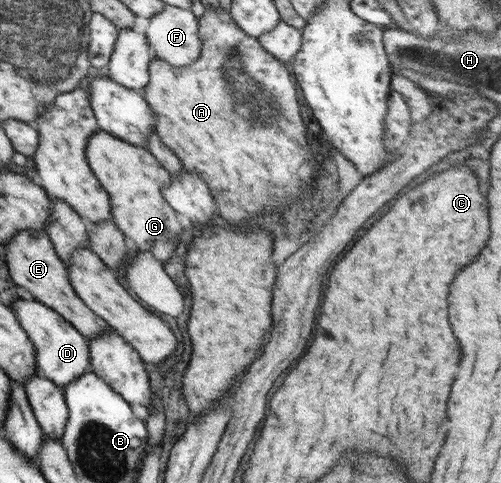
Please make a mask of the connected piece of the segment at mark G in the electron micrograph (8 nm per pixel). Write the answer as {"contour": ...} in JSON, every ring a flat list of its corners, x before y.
{"contour":[[97,129,88,139,85,156,92,173,107,191,111,203,112,220,135,242,139,251,151,252,161,262,165,262,179,244,183,227,177,221,176,210,163,198,161,187,171,182,170,172,148,151,147,148,128,143,103,129]]}

